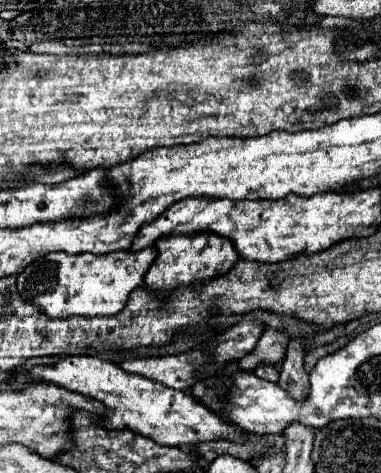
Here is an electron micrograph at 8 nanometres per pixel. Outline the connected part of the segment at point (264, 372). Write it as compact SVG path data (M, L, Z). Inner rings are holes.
M261 364L261 366L257 366L257 368L255 368L255 374L257 374L259 378L263 378L263 380L271 380L271 382L277 382L277 380L279 380L279 372L277 372L277 368L271 366L271 364Z

